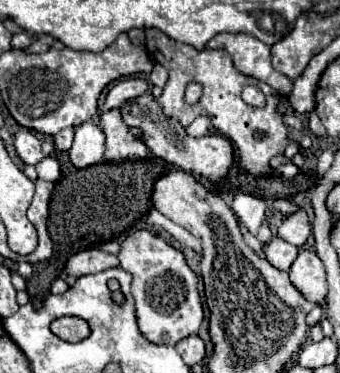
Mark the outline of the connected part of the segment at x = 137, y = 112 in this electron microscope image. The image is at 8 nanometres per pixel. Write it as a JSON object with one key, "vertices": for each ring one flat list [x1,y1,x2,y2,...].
{"vertices":[[151,93,125,103,121,107,121,115,129,127,137,127,141,131,141,135,145,137,145,145,155,153,155,157,163,159,165,163,169,161,171,165,175,165,187,173,199,175,217,187,223,185,223,181,233,165,233,159,235,159,233,145,225,135,211,133,207,137,189,137,185,133,185,127,179,123,179,119,167,117]]}

